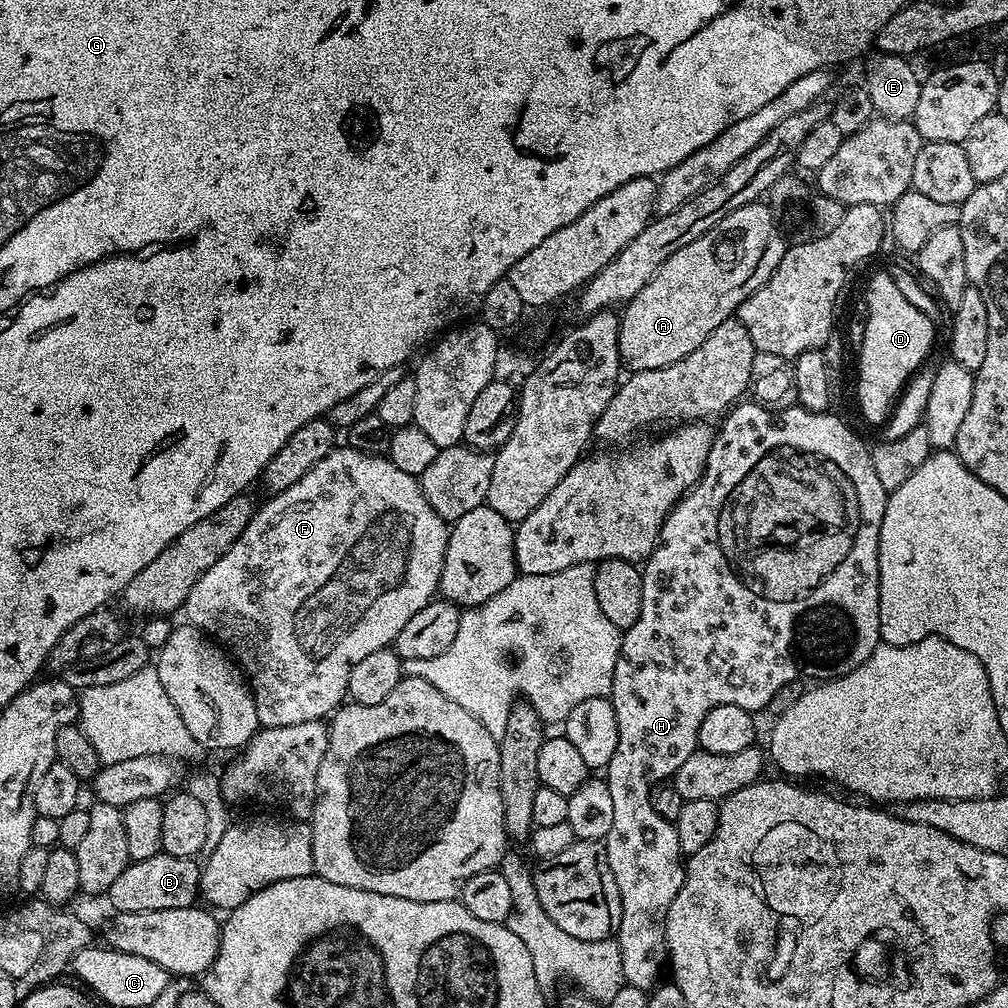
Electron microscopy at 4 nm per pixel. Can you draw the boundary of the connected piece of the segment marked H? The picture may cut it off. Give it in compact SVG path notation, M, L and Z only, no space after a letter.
M740 402L735 405L723 417L724 425L719 429L715 429L712 438L712 449L706 458L706 466L704 467L704 474L700 481L693 486L688 492L684 493L684 499L678 501L674 506L674 510L668 516L666 522L660 528L660 539L656 548L648 555L647 560L642 564L642 610L638 614L638 622L634 622L634 626L630 626L622 636L620 641L620 653L618 654L618 662L614 666L614 682L612 683L612 694L610 701L613 706L614 716L617 718L618 742L614 749L613 757L610 758L606 767L606 779L610 786L610 799L614 802L614 823L610 826L610 834L604 837L602 843L608 861L610 862L610 870L614 874L614 882L618 882L618 894L622 902L622 918L615 925L614 938L618 942L618 946L622 950L622 974L624 975L624 982L626 984L633 984L645 990L652 990L657 987L658 981L661 979L660 971L665 971L666 961L668 960L668 939L664 931L666 930L666 914L670 910L670 902L674 902L674 898L678 898L678 890L684 881L685 865L682 863L682 853L678 846L678 834L676 833L676 826L673 821L666 819L662 814L658 814L658 810L654 810L652 805L652 789L655 785L667 781L669 778L676 775L678 766L682 766L682 762L686 762L686 758L690 758L690 754L698 751L696 743L696 735L702 726L702 718L706 718L706 714L710 710L714 710L714 706L722 706L723 704L737 704L742 706L742 710L751 712L753 714L759 713L759 708L764 708L780 691L783 690L787 684L792 684L800 675L817 676L816 680L820 682L834 681L835 678L850 674L852 670L858 669L862 666L871 652L878 647L882 641L880 639L880 579L878 578L878 542L880 541L880 531L882 530L882 514L886 514L886 502L888 501L888 492L882 486L882 482L878 482L878 474L874 474L874 462L872 461L872 454L869 445L863 444L860 441L858 433L852 429L851 423L844 423L840 420L839 415L833 414L831 411L826 412L812 412L809 408L795 407L787 408L784 412L771 412L762 407L761 404L755 402Z

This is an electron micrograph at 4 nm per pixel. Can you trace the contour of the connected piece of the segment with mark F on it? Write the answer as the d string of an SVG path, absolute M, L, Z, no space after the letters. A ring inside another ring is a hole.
M337 446L333 448L318 466L306 470L294 486L275 493L264 505L257 507L252 513L246 530L194 582L194 590L186 598L182 609L187 623L202 629L205 634L219 642L230 653L232 660L243 669L247 682L252 690L254 702L257 704L257 722L260 728L277 728L278 726L294 726L298 722L310 722L311 720L324 720L331 717L337 708L345 703L350 682L350 670L366 654L374 654L374 650L382 650L389 647L395 641L398 630L422 610L437 595L440 587L440 575L446 558L446 546L448 545L449 525L426 502L423 490L420 489L420 481L410 474L402 474L398 466L387 455L368 455L349 446Z

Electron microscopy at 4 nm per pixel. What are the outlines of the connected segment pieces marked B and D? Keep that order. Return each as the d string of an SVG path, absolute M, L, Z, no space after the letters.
M161 850L154 858L133 860L118 874L114 886L106 894L116 912L145 912L190 908L197 903L200 891L201 865L192 858L178 858Z
M888 270L876 272L869 278L868 289L864 292L864 308L868 311L868 317L864 320L864 337L860 340L860 377L856 380L854 399L859 415L864 415L870 423L880 426L888 420L889 413L907 382L929 359L928 351L932 348L937 325L898 290L897 283Z

